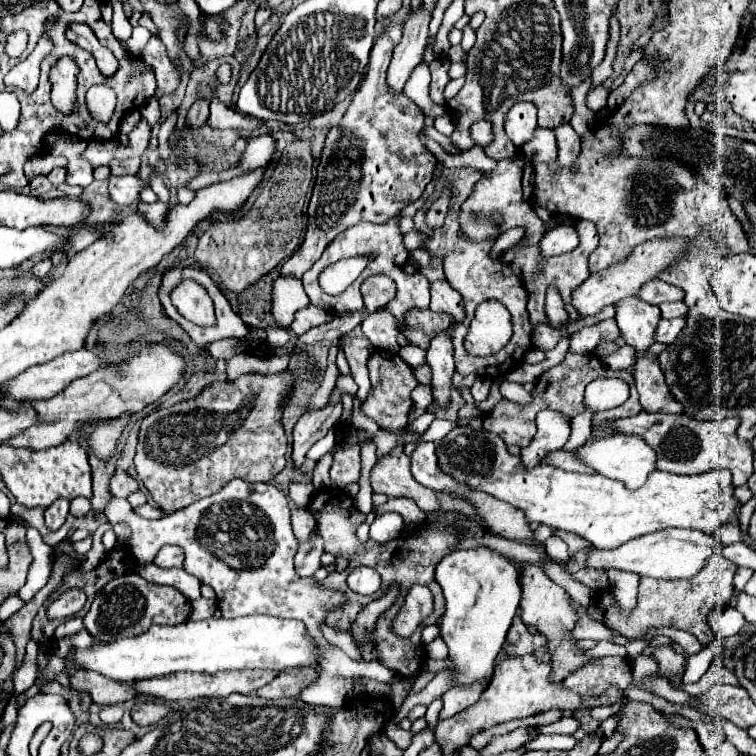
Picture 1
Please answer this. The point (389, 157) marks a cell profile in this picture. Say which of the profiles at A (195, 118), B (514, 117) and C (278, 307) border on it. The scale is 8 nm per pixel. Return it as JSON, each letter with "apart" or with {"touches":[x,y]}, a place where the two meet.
{"A":"apart","B":"apart","C":{"touches":[291,275]}}

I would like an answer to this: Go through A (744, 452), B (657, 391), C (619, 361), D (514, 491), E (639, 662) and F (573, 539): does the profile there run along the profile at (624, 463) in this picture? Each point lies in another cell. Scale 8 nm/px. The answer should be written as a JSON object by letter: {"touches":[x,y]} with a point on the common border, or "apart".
{"A":{"touches":[645,441]},"B":"apart","C":"apart","D":{"touches":[623,481]},"E":"apart","F":"apart"}

